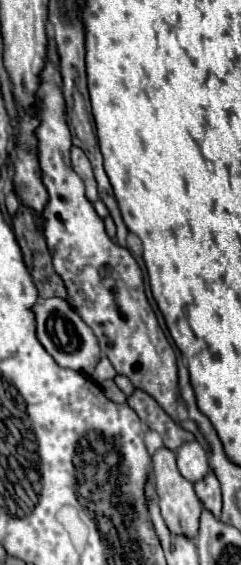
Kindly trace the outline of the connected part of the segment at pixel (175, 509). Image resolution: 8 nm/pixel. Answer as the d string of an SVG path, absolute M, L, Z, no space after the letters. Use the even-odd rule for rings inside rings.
M159 449L153 455L153 469L155 469L155 489L159 495L159 507L161 515L171 531L171 535L187 535L187 539L193 539L199 533L199 519L201 519L201 501L197 499L193 491L193 483L181 477L175 465L175 453L169 449Z

